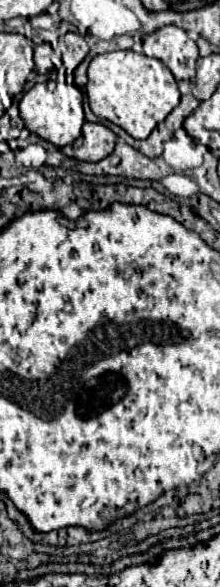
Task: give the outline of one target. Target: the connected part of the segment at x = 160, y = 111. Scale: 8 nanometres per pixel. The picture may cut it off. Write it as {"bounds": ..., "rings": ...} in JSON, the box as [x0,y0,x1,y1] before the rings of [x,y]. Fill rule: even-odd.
{"bounds":[85,50,179,140],"rings":[[[117,50],[95,56],[89,64],[87,76],[89,82],[85,84],[85,94],[89,98],[91,112],[121,126],[127,134],[139,140],[145,140],[179,104],[179,90],[171,70],[161,60],[133,50]]]}

